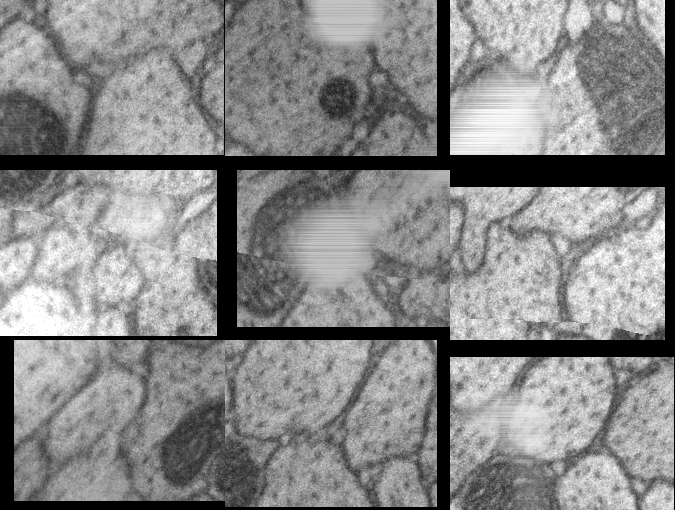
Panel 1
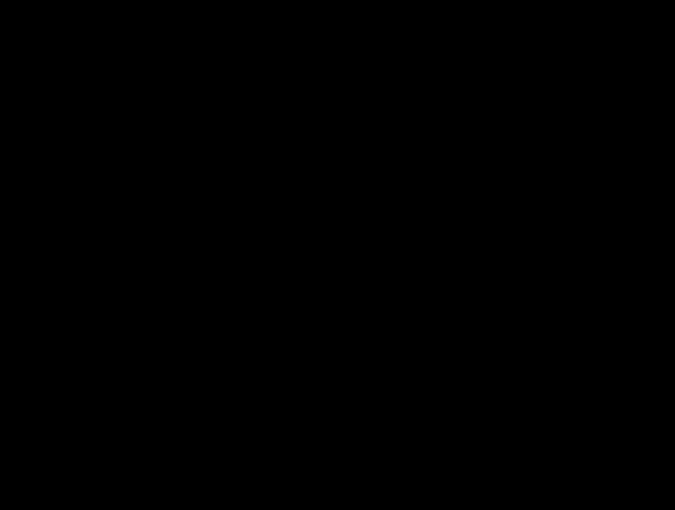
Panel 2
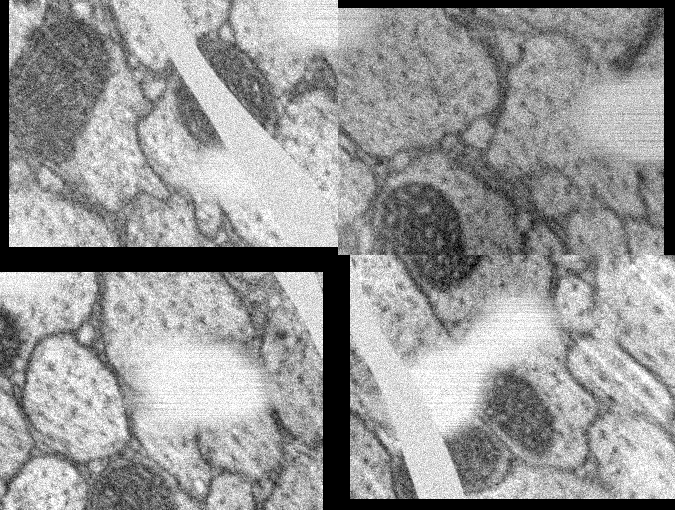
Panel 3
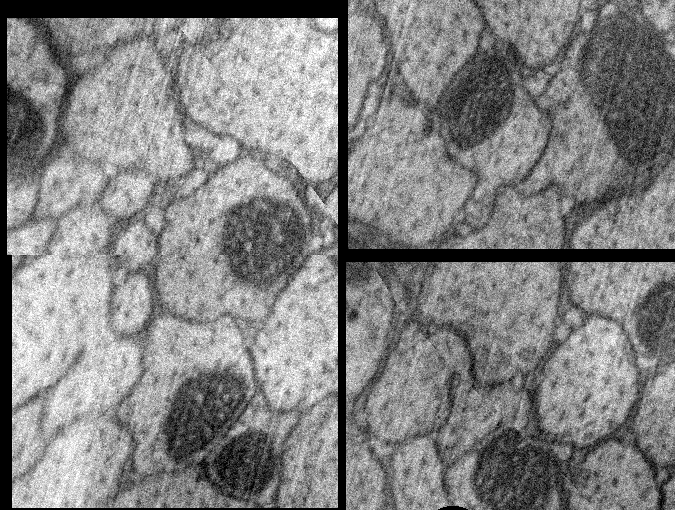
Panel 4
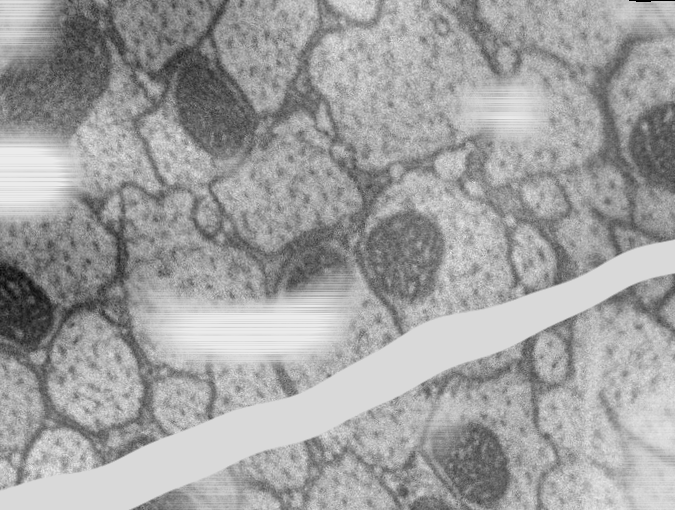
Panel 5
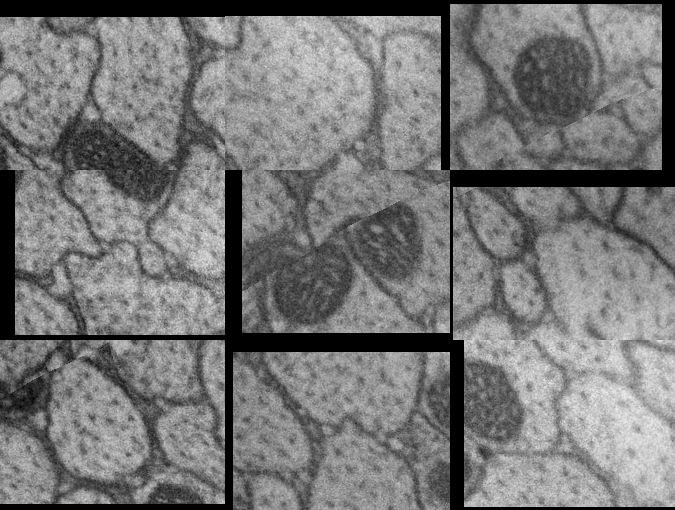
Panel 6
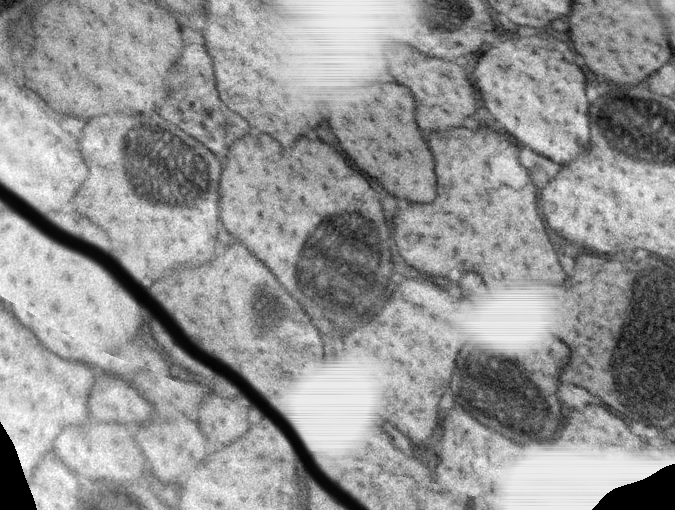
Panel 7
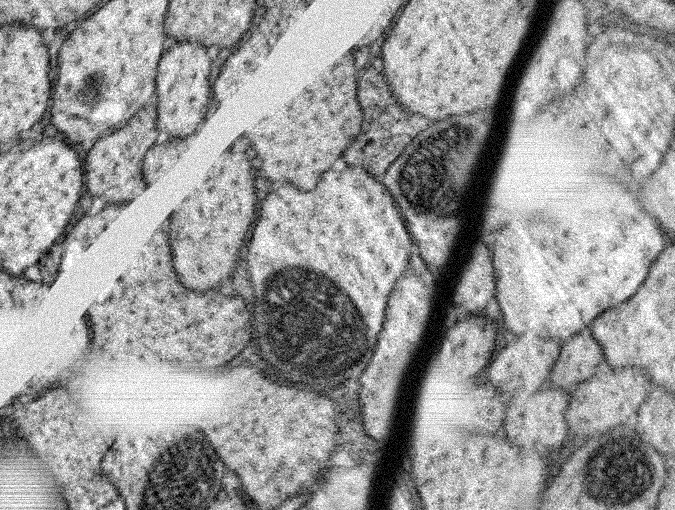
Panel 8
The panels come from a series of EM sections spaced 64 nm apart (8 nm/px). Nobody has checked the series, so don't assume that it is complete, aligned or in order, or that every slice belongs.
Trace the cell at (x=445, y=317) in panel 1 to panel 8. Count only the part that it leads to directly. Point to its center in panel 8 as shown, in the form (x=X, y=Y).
(x=148, y=324)

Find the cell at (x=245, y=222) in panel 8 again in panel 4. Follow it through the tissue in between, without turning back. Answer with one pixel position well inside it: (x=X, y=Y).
(x=412, y=398)

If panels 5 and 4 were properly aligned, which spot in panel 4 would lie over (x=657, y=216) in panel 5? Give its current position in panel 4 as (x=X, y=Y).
(x=13, y=200)

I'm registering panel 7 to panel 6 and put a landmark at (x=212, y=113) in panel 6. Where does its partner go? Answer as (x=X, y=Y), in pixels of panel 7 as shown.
(x=406, y=463)

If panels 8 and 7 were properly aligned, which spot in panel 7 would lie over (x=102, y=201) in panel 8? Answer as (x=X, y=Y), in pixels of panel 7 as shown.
(x=470, y=127)

